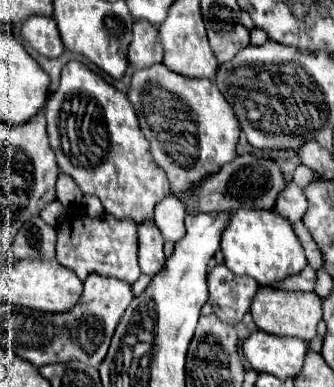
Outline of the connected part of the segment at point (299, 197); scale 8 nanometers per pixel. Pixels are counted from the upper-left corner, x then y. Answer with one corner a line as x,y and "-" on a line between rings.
288,181
288,187
284,187
284,191
280,191
280,197
276,197
274,209
282,217
294,223
302,219
302,215
306,213
306,207
308,207
308,201
306,201
304,191
294,181

